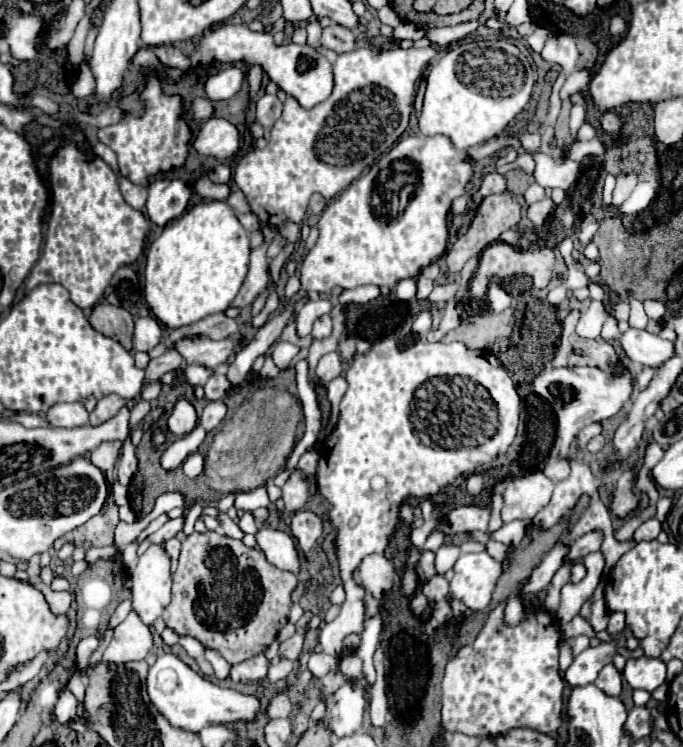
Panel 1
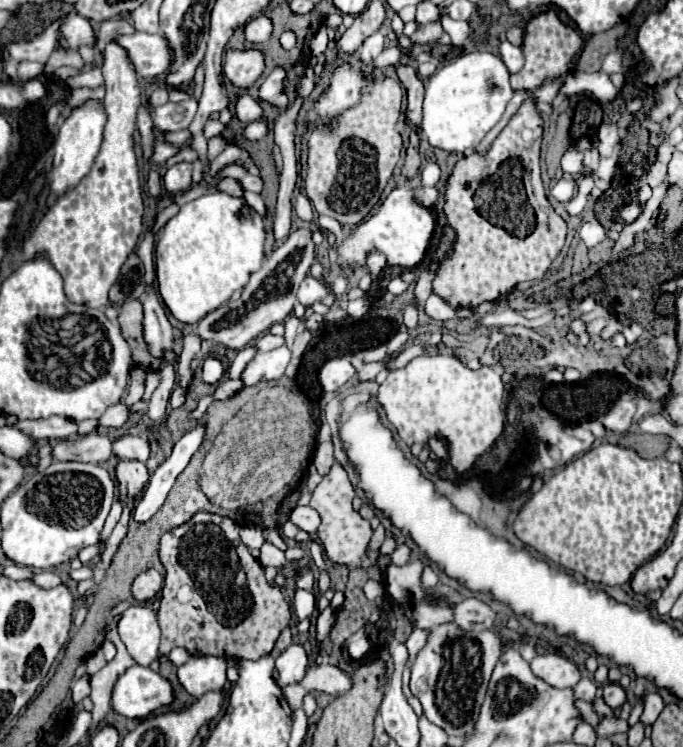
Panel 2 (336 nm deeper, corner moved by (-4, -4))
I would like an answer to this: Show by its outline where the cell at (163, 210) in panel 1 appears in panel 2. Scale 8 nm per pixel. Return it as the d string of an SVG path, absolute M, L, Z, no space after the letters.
M176 163L164 175L164 189L166 191L180 191L184 193L192 185L192 163Z

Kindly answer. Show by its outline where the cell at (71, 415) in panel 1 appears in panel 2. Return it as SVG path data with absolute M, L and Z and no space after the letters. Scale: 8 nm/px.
M120 401L120 403L116 403L116 405L112 405L112 407L106 409L106 413L102 415L100 423L102 423L104 427L114 427L114 429L118 429L118 427L124 427L124 423L126 423L128 419L130 419L130 407Z

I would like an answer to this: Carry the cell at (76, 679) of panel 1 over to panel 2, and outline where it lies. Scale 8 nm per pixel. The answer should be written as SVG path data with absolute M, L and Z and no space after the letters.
M132 665L114 683L110 705L124 717L144 719L156 709L170 705L172 699L170 681L148 667Z

